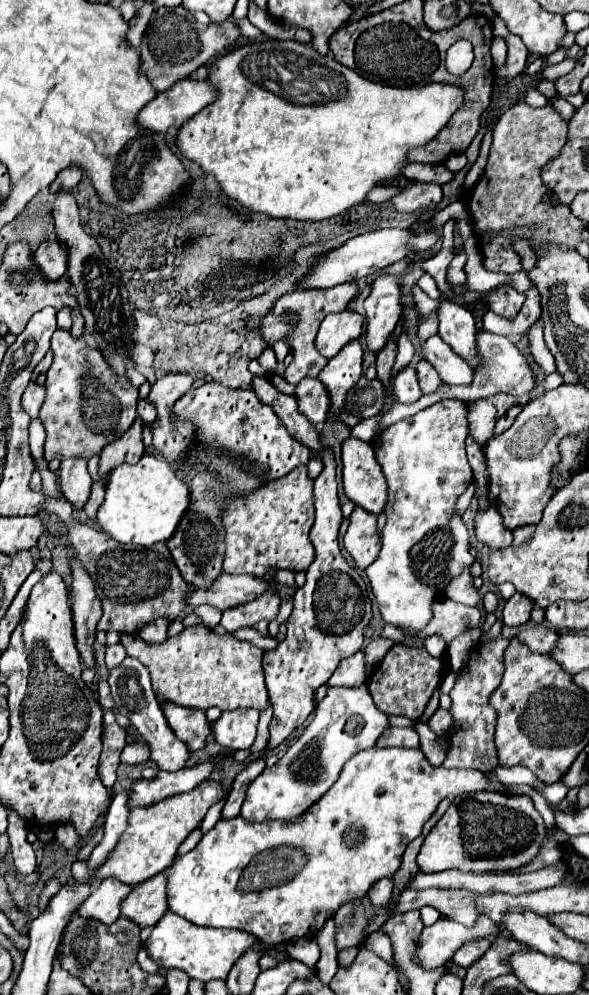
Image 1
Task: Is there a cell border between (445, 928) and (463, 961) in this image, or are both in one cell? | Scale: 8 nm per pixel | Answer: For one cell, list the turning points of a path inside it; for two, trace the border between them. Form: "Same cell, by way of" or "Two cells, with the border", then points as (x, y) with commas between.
Two cells, with the border (452, 960), (454, 953), (464, 943), (470, 942), (474, 939), (481, 939), (484, 937), (489, 937), (492, 939)

